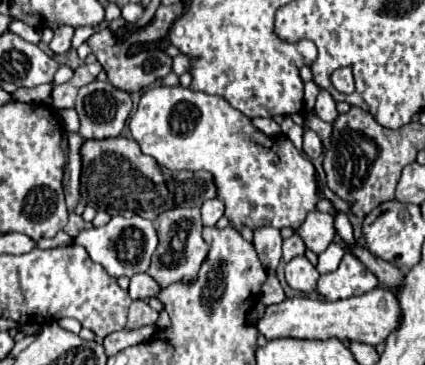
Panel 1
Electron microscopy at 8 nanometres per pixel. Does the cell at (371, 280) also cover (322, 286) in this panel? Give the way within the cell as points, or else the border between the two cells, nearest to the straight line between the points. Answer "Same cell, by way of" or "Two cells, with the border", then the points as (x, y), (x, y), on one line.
Same cell, by way of (337, 278), (327, 280)

